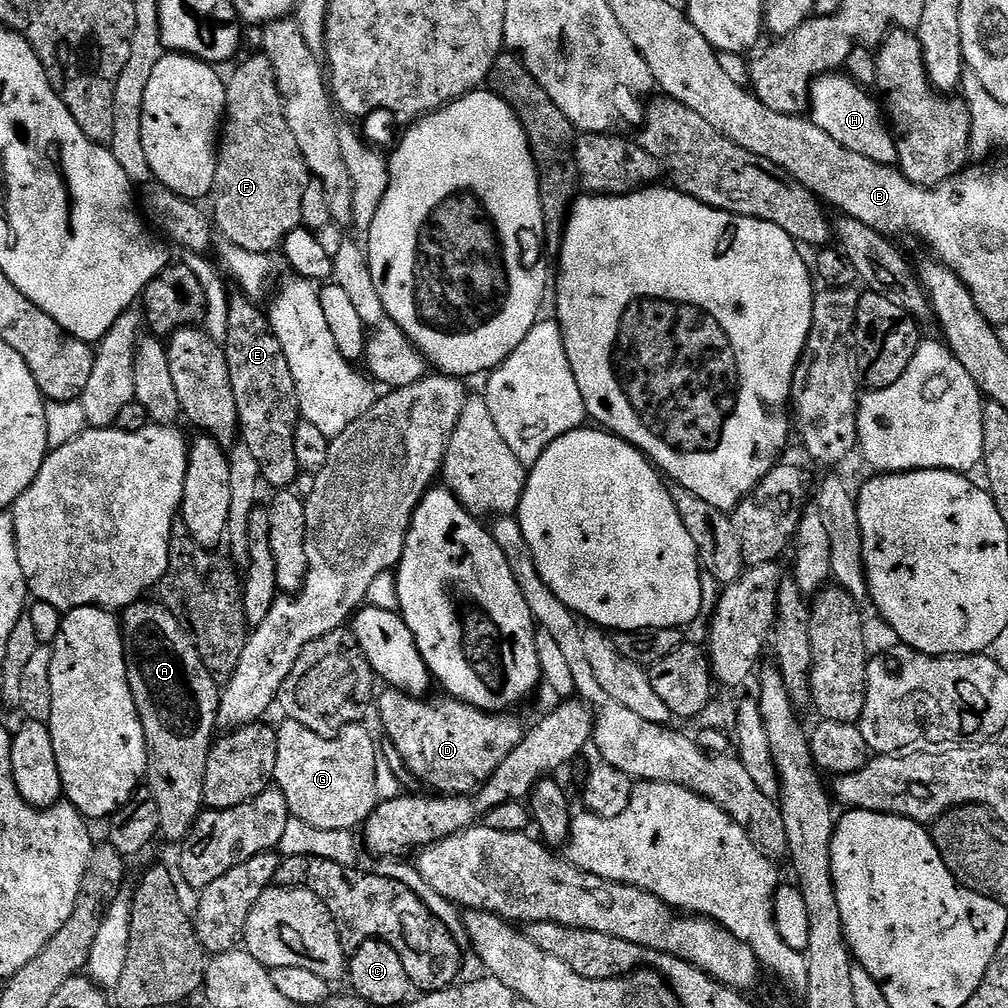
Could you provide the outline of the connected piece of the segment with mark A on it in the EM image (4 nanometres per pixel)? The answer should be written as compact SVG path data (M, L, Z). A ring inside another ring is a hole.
M144 598L123 609L122 627L126 655L134 669L130 676L132 693L136 699L136 709L140 711L140 721L148 743L146 784L152 787L150 796L158 806L162 836L180 842L191 832L200 813L206 808L204 802L206 762L218 732L221 689L216 688L217 677L213 676L202 662L200 652L183 619L173 614L163 602L155 603L151 604L148 598Z

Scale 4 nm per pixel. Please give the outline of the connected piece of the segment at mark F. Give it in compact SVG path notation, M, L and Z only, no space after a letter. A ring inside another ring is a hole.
M257 54L253 60L248 60L236 73L226 80L228 86L228 110L226 119L222 125L222 139L218 144L218 159L216 162L216 186L214 189L214 201L216 200L216 212L214 211L214 220L218 225L219 231L224 231L224 236L228 239L227 243L233 248L241 248L242 250L250 250L251 252L263 252L272 254L272 251L279 249L283 245L284 240L293 230L304 224L304 211L302 210L302 200L306 198L306 190L308 189L308 181L310 173L308 171L308 163L304 160L303 153L298 148L298 142L294 138L294 134L288 125L288 119L284 116L284 99L280 96L280 86L276 81L276 74L272 69L272 63L268 61L267 56Z

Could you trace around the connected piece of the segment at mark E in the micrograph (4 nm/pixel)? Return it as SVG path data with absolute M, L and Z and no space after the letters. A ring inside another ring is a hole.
M241 292L233 293L229 299L228 332L223 349L238 406L240 436L245 440L245 449L252 452L260 466L261 479L274 486L273 489L286 490L294 486L302 470L294 448L296 427L302 417L293 374L285 351L273 334L269 315Z

